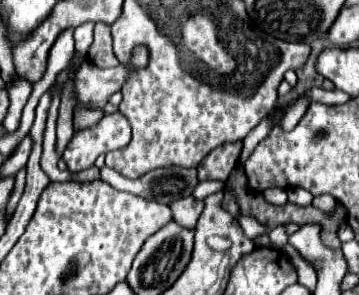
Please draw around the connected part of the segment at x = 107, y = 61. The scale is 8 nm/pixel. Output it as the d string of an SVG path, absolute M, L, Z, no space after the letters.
M98 22L94 28L94 42L88 50L88 60L92 64L96 64L98 68L112 68L112 66L120 64L114 50L112 50L110 28L104 22Z

